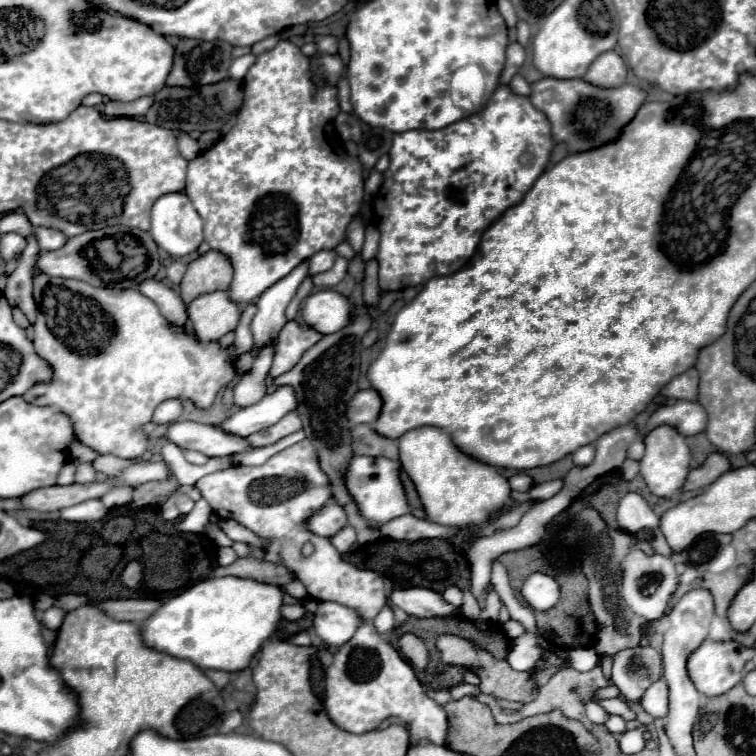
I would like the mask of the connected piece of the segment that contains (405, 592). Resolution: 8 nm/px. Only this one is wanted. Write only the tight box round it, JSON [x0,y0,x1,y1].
[389,587,451,617]

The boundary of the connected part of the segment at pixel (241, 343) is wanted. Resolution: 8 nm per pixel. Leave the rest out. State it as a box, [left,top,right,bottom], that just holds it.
[235,303,257,355]

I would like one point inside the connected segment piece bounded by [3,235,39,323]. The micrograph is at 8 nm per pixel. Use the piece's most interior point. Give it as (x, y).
(19, 291)

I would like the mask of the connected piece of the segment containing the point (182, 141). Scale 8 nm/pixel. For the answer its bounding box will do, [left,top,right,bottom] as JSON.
[177,133,199,161]

